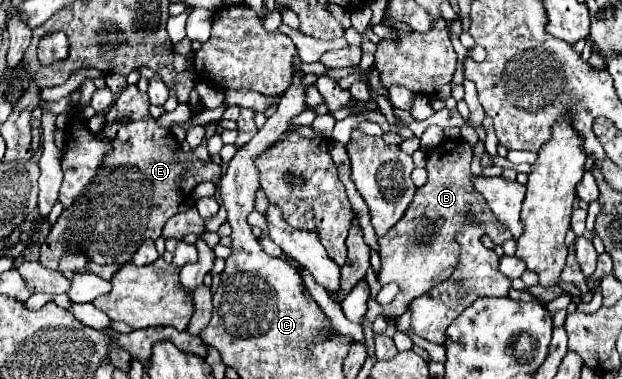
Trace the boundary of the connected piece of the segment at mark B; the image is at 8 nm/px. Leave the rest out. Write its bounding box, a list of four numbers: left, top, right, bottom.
[368,139,512,321]

